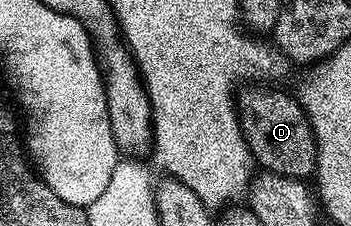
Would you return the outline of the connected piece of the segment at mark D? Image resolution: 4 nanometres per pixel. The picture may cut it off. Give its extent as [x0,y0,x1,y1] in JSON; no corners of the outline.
[237,86,315,181]

